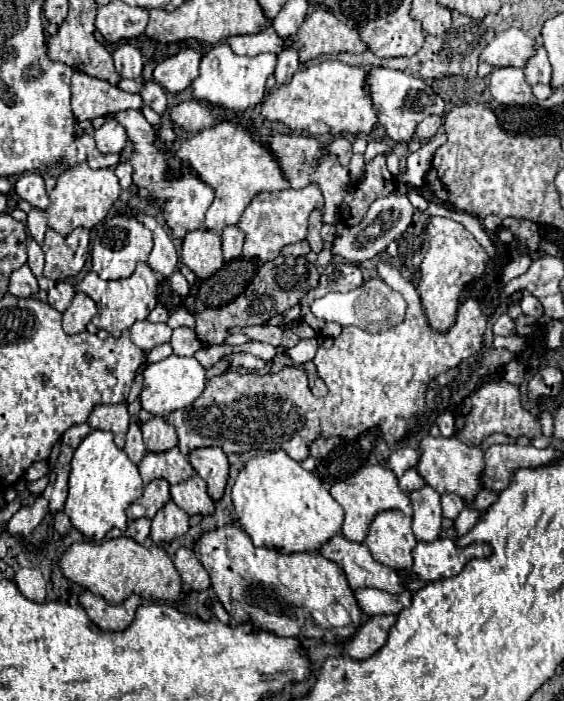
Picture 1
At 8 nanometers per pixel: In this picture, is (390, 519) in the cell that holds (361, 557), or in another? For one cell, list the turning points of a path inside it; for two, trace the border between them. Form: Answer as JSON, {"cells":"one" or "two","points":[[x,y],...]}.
{"cells":"two","points":[[363,543],[371,551],[373,558],[377,562],[397,571]]}

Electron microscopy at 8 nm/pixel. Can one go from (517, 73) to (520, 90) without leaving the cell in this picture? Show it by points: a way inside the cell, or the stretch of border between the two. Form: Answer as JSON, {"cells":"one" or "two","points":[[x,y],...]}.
{"cells":"one","points":[[515,83]]}

